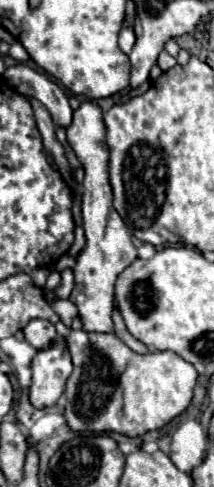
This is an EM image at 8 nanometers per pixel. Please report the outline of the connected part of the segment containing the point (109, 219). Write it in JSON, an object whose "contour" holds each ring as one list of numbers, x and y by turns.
{"contour":[[84,102,74,112,74,120,68,126,68,142,86,170,82,192,82,220,86,232,86,246,76,258,74,266,74,290,70,300,78,306,78,320,84,332,114,332,114,282,118,274,136,260,136,248,122,222,120,214,112,206,112,190,108,184,108,146,104,142,102,110,94,102]]}

